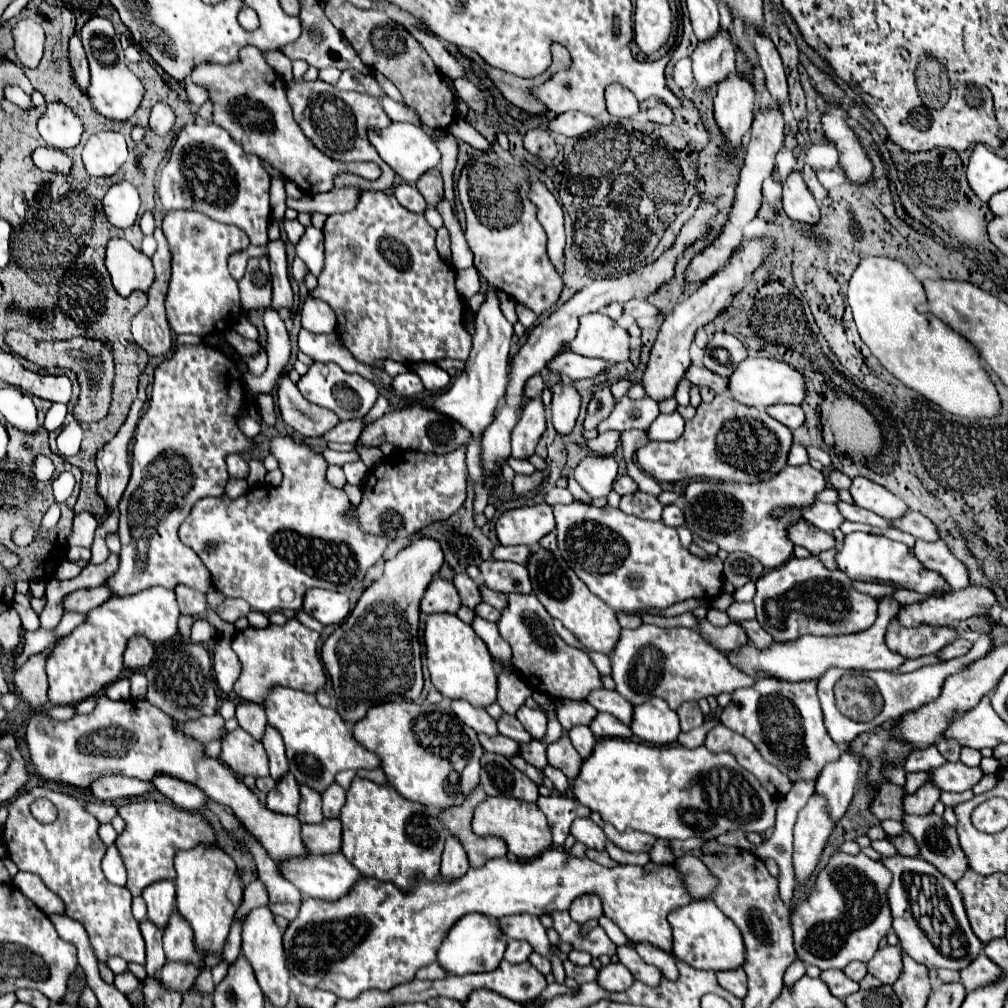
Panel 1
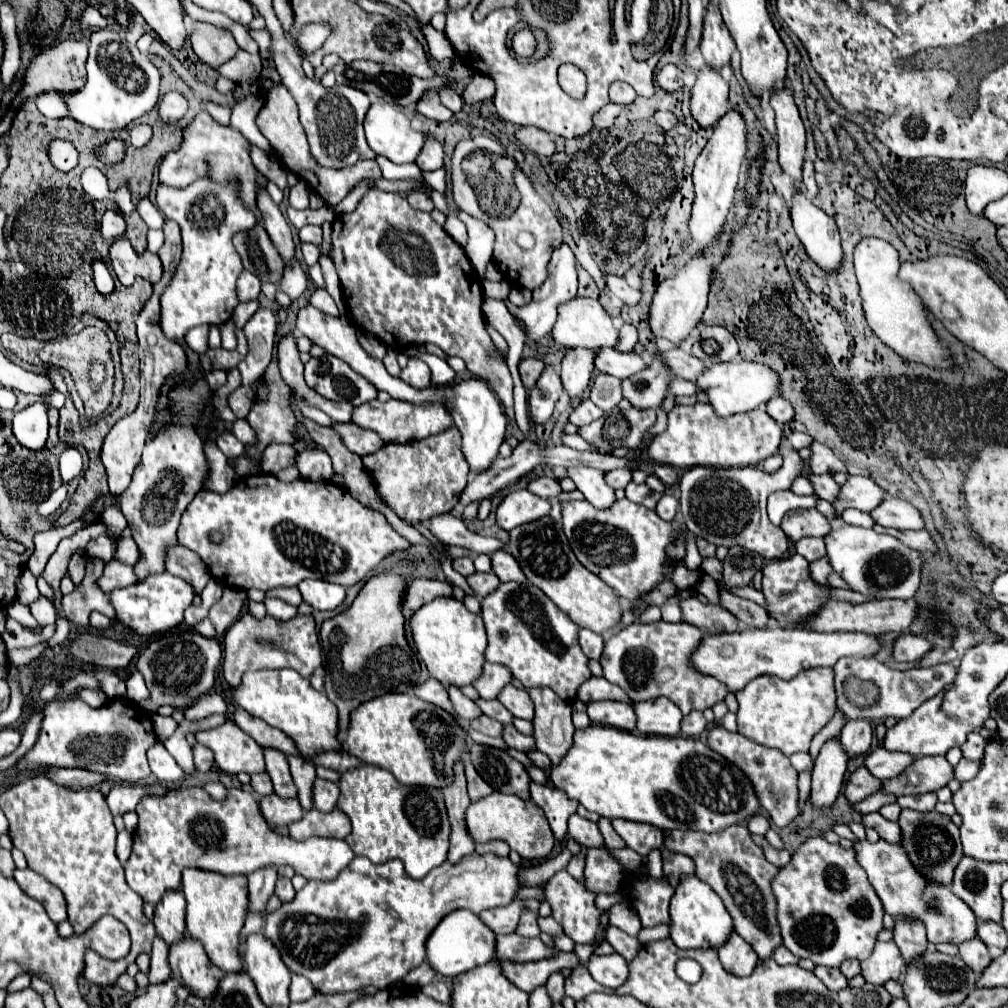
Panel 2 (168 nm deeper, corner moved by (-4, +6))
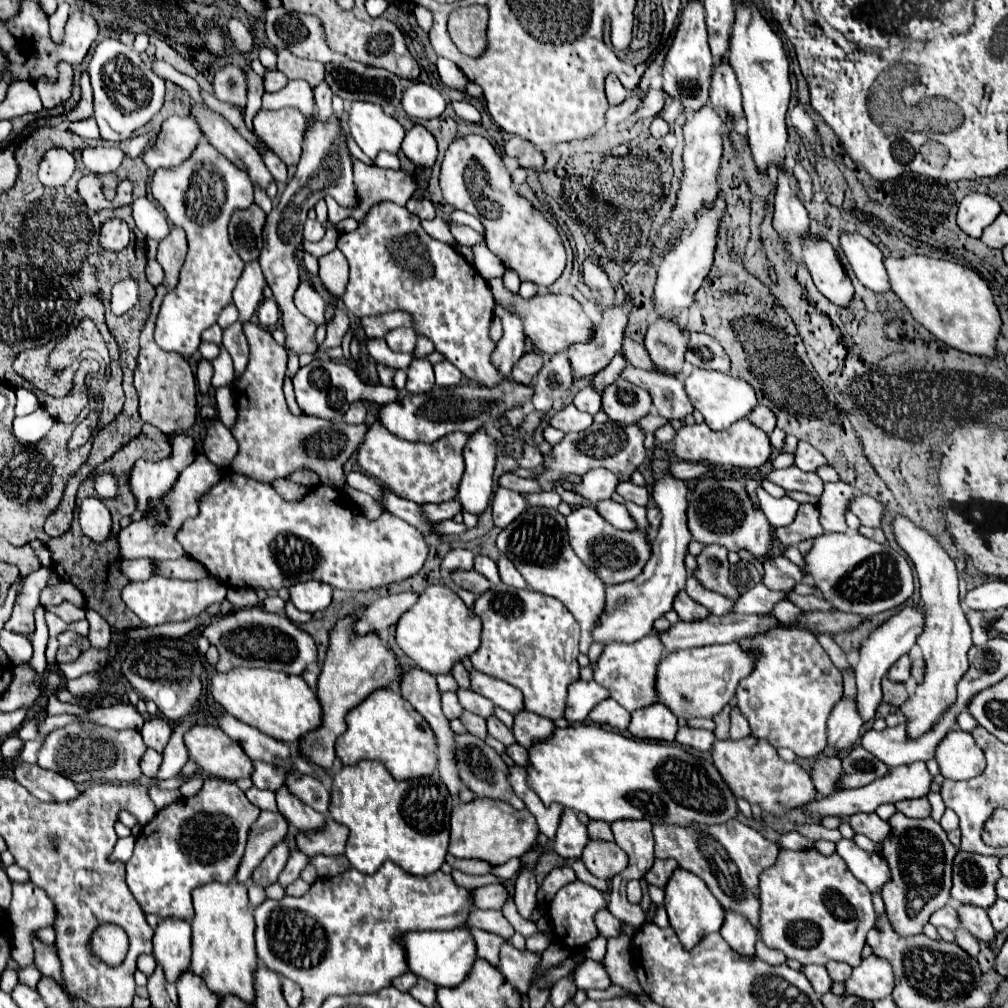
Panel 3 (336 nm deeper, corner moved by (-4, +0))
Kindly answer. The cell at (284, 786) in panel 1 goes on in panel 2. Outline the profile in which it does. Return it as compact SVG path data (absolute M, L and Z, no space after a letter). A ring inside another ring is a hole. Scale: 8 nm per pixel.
M276 792L262 796L260 808L266 822L276 824L276 826L288 826L300 820L300 816L304 814L298 798L280 798Z

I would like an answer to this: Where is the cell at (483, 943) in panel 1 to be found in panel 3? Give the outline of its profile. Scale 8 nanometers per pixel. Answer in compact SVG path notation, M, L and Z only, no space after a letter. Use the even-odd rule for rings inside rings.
M464 928L454 930L438 930L438 932L404 932L400 936L406 952L406 964L412 974L418 978L430 980L436 986L456 986L472 968L472 960L476 960L476 948L472 948L472 936L464 932Z

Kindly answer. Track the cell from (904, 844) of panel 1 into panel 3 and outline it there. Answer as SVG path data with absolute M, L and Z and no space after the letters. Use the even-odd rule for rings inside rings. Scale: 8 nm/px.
M874 812L872 814L854 814L854 816L850 816L848 824L852 826L852 830L856 834L864 834L872 842L882 842L890 830L888 824L884 820L880 820Z

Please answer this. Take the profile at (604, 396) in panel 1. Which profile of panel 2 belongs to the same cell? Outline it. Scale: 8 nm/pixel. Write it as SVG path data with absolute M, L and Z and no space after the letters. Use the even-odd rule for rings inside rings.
M586 400L570 414L570 422L576 426L586 426L586 424L598 420L602 414L604 414L604 410L600 410L592 400Z

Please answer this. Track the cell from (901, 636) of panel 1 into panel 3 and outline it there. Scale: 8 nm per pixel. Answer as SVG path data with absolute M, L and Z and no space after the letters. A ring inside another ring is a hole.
M902 656L890 670L888 670L888 680L892 680L892 682L906 682L908 678L910 678L910 660L908 660L908 656Z

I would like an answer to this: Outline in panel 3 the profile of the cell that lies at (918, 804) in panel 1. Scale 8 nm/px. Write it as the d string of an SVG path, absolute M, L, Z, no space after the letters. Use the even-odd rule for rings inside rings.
M926 796L914 798L914 800L900 800L896 808L910 818L928 818L930 816L930 802Z

